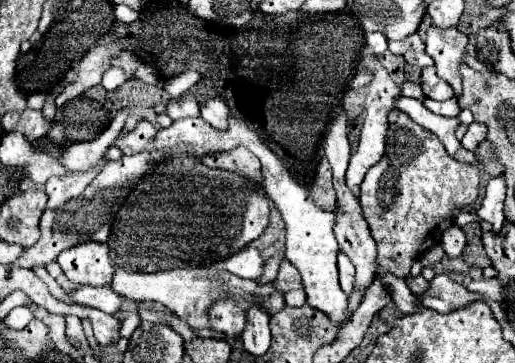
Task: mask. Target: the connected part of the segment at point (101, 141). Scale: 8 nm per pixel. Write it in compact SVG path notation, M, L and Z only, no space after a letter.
M110 126L96 140L86 140L86 142L72 144L70 148L64 150L64 154L58 156L58 160L68 170L90 170L104 156L106 148L114 142L114 138L116 138L116 128Z

